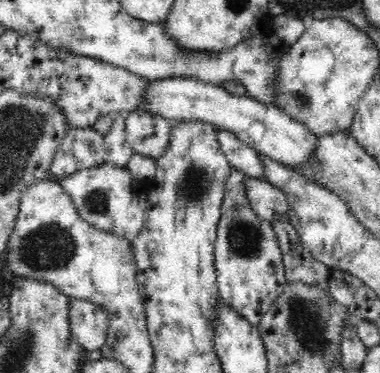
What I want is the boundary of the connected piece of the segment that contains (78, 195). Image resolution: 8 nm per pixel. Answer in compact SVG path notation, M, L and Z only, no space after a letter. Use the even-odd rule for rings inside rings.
M107 161L102 165L78 170L58 180L64 192L73 200L84 222L109 234L126 238L131 242L144 227L147 218L148 191L130 170L116 167Z

